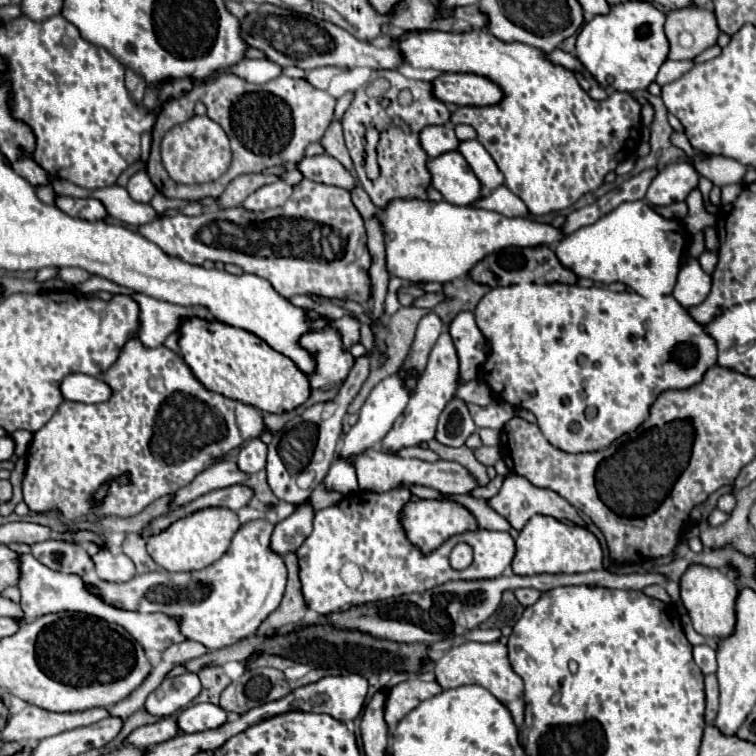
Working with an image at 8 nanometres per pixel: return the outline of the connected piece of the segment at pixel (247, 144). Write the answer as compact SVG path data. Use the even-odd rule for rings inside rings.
M221 74L215 80L195 84L191 92L179 98L171 98L163 104L151 132L153 142L151 142L151 154L147 160L147 174L151 182L157 186L157 190L167 198L189 200L189 202L203 200L203 198L217 200L227 188L227 184L241 174L263 172L267 168L273 168L285 162L299 162L305 156L305 148L313 142L319 142L321 136L325 134L329 122L333 120L333 110L335 110L335 98L327 94L325 90L313 88L307 80L295 80L281 74L265 84L251 84L235 74ZM197 100L207 106L207 116L225 130L227 138L231 140L233 160L229 170L215 182L185 186L185 184L173 182L165 174L159 146L167 130L193 118L193 104Z

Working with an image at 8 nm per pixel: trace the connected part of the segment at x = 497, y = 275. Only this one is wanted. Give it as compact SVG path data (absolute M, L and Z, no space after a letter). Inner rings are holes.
M535 246L535 248L505 248L497 254L489 254L479 264L475 264L469 272L469 276L479 282L487 284L491 288L495 286L511 286L519 282L535 282L535 284L551 284L551 282L563 282L563 284L577 284L577 276L565 268L557 256L555 250L549 246Z

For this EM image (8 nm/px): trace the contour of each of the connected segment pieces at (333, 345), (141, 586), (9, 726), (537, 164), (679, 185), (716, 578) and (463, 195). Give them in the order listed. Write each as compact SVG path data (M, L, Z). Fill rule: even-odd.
M305 308L307 318L313 320L325 320L327 326L321 330L305 332L299 338L299 346L307 350L315 360L315 372L311 374L311 388L315 390L331 390L333 386L339 386L345 376L349 374L353 366L351 352L343 346L341 334L337 328L331 326L333 318L319 314L313 308Z
M267 518L249 520L243 524L229 550L203 570L191 572L165 572L153 570L137 574L125 584L113 584L99 580L93 584L93 592L101 594L107 604L135 612L161 612L179 622L179 630L185 638L201 642L209 650L225 648L241 638L251 636L259 624L279 606L285 592L287 568L283 556L271 548L273 524Z
M25 706L19 714L9 716L1 730L3 742L33 742L61 734L79 726L89 726L109 716L107 708L89 708L85 712L49 712L37 706Z
M473 28L465 34L449 34L439 30L409 32L393 38L397 50L413 68L437 68L445 72L471 72L493 80L503 90L503 100L495 106L463 106L451 116L453 124L469 124L477 130L477 140L497 162L501 174L505 176L507 188L517 194L529 208L531 214L541 216L557 210L569 208L583 194L597 190L603 184L607 172L637 150L641 136L641 106L627 92L613 92L607 100L593 100L577 82L575 74L549 64L545 54L533 46L521 42L503 42L487 30Z
M673 162L665 166L651 182L647 190L647 202L655 206L667 206L681 202L699 184L699 174L689 162Z
M691 564L681 580L679 580L679 588L681 588L681 602L687 608L693 628L699 634L707 634L707 636L715 636L715 638L725 638L733 632L735 628L735 598L737 598L737 586L733 580L729 580L721 570L717 568L709 568L703 564Z
M443 152L437 158L429 158L427 168L431 172L431 186L439 190L447 202L457 206L469 206L481 196L481 182L477 180L477 176L459 152Z

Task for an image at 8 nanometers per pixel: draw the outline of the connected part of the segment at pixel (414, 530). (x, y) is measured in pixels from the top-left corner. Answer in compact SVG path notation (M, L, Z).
M443 494L443 500L409 500L403 510L401 510L401 526L405 530L407 540L421 552L421 554L429 554L433 550L437 550L447 538L455 536L455 534L465 534L465 532L475 532L479 530L475 516L459 502L449 500Z

